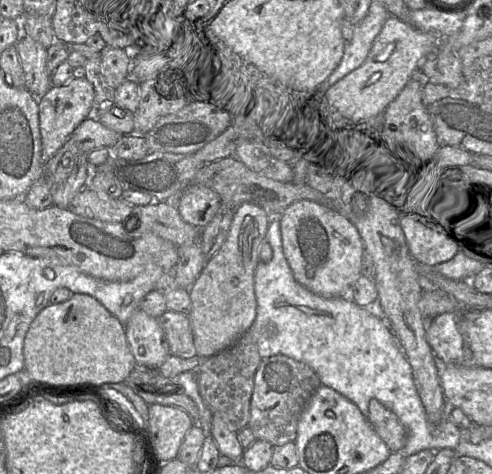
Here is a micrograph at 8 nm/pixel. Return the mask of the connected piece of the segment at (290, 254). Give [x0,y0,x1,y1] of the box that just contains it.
[279,200,363,297]

